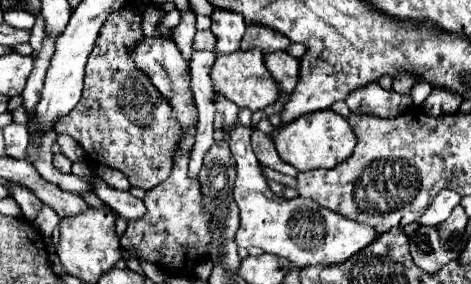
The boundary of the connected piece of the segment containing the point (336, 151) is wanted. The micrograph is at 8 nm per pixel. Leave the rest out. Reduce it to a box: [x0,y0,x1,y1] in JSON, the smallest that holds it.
[274,110,358,170]

